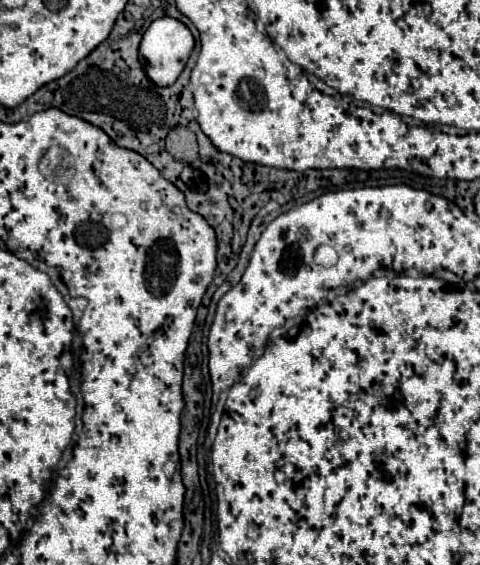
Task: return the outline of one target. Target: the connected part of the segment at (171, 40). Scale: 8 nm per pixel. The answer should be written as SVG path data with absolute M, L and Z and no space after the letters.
M163 17L163 19L155 19L149 25L149 29L143 33L143 41L139 45L139 59L141 59L141 65L147 73L147 77L153 83L157 83L159 87L169 87L181 75L193 47L195 47L195 39L193 39L191 31L181 21Z

